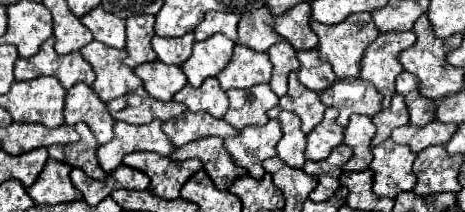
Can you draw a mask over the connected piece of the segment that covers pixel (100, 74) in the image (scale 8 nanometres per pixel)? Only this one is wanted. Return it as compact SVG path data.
M90 42L80 50L80 54L92 64L96 80L92 84L94 92L102 102L126 96L142 86L142 80L124 64L126 50L114 50L102 42Z

